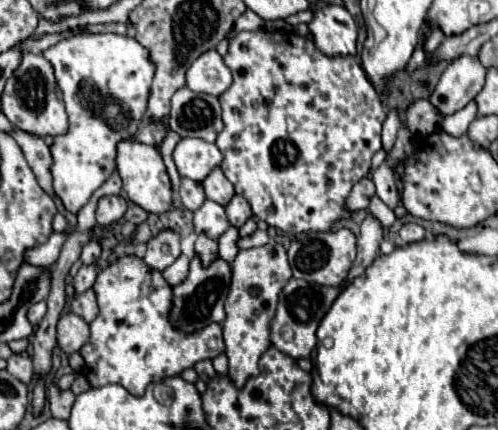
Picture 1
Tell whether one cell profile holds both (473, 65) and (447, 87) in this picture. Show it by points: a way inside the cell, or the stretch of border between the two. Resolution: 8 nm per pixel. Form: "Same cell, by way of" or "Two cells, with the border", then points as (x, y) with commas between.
Same cell, by way of (450, 74)

